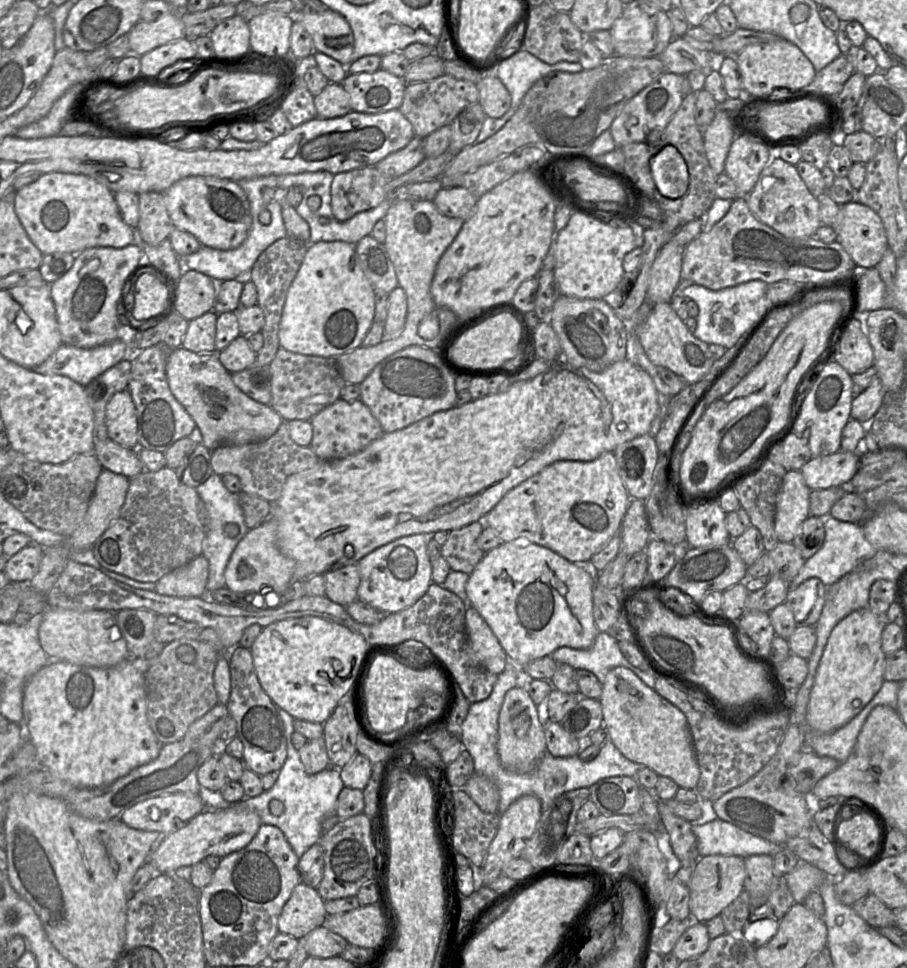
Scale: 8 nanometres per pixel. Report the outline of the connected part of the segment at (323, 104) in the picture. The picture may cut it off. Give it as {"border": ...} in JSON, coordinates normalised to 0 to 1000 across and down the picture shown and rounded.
{"border":[[[364,85],[346,100],[350,119],[354,122],[369,122],[388,115],[386,100],[376,86]]]}

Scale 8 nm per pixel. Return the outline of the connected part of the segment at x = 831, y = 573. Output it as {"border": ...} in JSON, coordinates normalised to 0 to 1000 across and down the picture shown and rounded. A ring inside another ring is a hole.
{"border":[[[915,532],[907,535],[907,539],[910,548],[907,563],[888,580],[881,592],[870,602],[870,610],[880,606],[895,596],[904,598],[912,606],[916,605],[968,570],[954,556],[950,541],[929,539]]]}

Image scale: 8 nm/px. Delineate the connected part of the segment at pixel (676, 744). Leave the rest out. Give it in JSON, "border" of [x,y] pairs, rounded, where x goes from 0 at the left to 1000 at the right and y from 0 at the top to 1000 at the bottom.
{"border":[[[689,689],[674,691],[660,721],[664,752],[678,772],[695,786],[734,802],[751,814],[766,815],[772,803],[762,755],[756,740]]]}

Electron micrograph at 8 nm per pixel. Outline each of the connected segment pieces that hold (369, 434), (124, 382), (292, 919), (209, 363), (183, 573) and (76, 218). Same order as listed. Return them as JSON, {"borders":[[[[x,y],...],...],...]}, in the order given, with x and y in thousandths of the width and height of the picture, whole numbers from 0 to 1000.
{"borders":[[[[375,411],[346,429],[342,436],[345,442],[342,462],[355,476],[373,475],[389,470],[423,448],[418,435],[396,412],[383,415]]],[[[141,368],[103,392],[93,400],[103,425],[104,460],[119,454],[116,437],[117,418],[128,406],[140,402],[146,381],[146,368]]],[[[331,911],[312,936],[307,948],[307,962],[332,970],[356,957],[359,946],[357,930],[350,918]]],[[[201,358],[189,361],[183,388],[190,407],[221,443],[222,459],[232,466],[245,459],[268,460],[293,455],[312,437],[303,424],[277,412],[257,396],[255,385],[243,374],[239,363],[215,365]]],[[[224,573],[181,594],[171,602],[170,611],[176,615],[209,618],[227,612],[230,583]]],[[[54,178],[47,179],[37,188],[17,198],[17,219],[35,251],[50,262],[86,262],[96,256],[136,256],[151,252],[157,256],[157,248],[149,236],[137,229],[126,206],[126,199],[116,191],[93,180]]]]}

